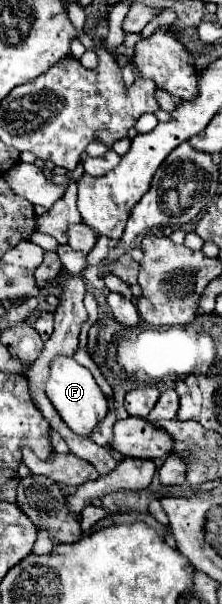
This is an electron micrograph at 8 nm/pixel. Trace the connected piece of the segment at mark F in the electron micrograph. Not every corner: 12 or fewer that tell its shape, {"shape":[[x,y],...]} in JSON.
{"shape":[[59,356],[45,384],[63,422],[89,438],[109,414],[93,374]]}

